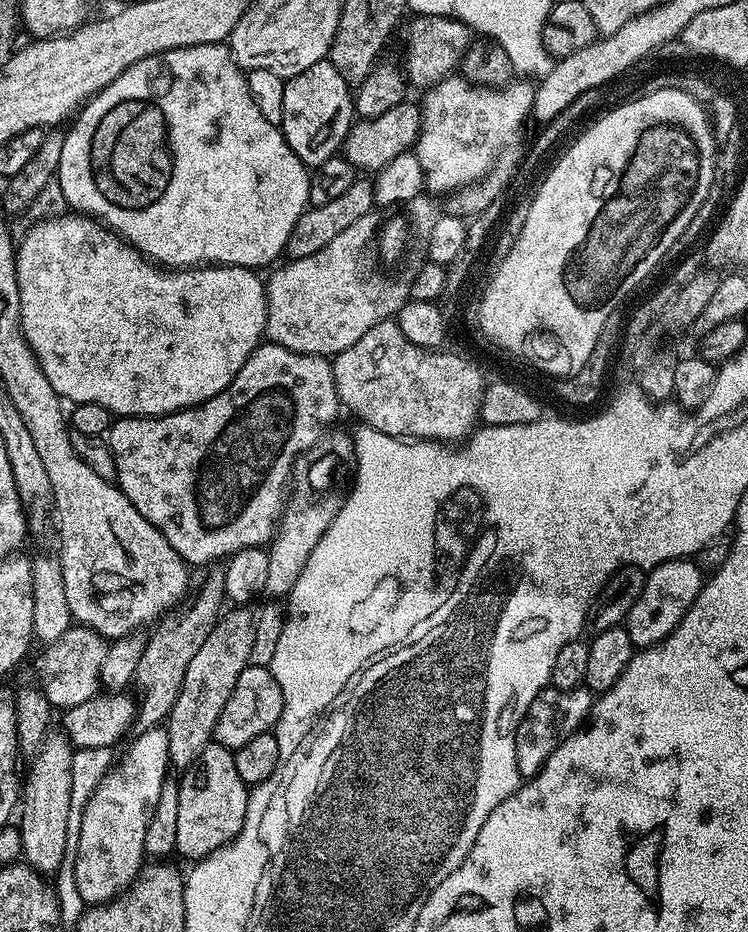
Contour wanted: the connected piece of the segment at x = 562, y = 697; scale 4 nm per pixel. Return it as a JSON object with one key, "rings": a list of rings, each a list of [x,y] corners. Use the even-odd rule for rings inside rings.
{"rings":[[[551,686],[541,689],[528,707],[524,720],[516,731],[516,757],[518,758],[518,774],[521,778],[536,776],[538,770],[558,750],[560,743],[588,719],[588,711],[592,709],[594,693],[591,688],[581,686],[570,690],[558,690]]]}

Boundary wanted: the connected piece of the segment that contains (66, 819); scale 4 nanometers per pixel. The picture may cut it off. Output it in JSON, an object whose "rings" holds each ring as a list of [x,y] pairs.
{"rings":[[[53,731],[45,736],[39,752],[31,757],[28,777],[22,780],[22,811],[18,827],[22,834],[23,859],[41,874],[55,874],[62,866],[62,854],[66,854],[66,826],[70,826],[70,770],[72,769],[72,741],[63,731]]]}

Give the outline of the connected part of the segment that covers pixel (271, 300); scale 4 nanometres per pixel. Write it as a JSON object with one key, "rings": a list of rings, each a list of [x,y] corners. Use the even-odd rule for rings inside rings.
{"rings":[[[375,211],[368,212],[366,218],[358,218],[358,222],[346,226],[346,230],[342,230],[342,234],[338,234],[338,238],[334,238],[326,246],[322,246],[322,250],[318,250],[318,254],[310,254],[306,258],[298,258],[297,260],[289,259],[287,261],[288,264],[281,263],[279,265],[281,268],[272,277],[267,277],[268,325],[266,327],[266,336],[271,343],[282,346],[291,352],[301,352],[302,354],[310,354],[311,356],[327,356],[331,358],[342,350],[346,350],[346,346],[354,346],[354,342],[358,342],[358,338],[362,338],[362,334],[366,334],[366,330],[370,330],[378,322],[389,319],[388,308],[398,310],[399,308],[396,307],[396,304],[402,306],[405,300],[409,299],[408,288],[412,283],[408,281],[408,276],[403,275],[399,271],[393,277],[383,276],[378,269],[372,268],[372,256],[368,251],[373,251],[382,223],[381,217],[378,218],[376,215]]]}

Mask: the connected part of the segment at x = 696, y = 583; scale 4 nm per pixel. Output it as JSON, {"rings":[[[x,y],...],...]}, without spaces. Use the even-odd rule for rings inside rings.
{"rings":[[[695,559],[667,560],[651,569],[644,577],[638,602],[630,606],[630,614],[626,621],[632,645],[637,649],[649,648],[651,644],[666,639],[678,626],[678,622],[682,622],[686,610],[690,610],[694,598],[698,598],[701,587],[702,573]]]}

